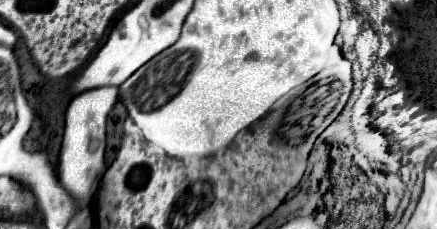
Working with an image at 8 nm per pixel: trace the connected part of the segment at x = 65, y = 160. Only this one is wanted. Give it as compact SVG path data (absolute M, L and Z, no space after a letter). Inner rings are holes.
M98 87L78 93L66 109L66 127L58 157L58 179L60 183L80 201L88 203L92 191L96 191L104 175L104 147L106 147L106 119L116 103L118 87Z

